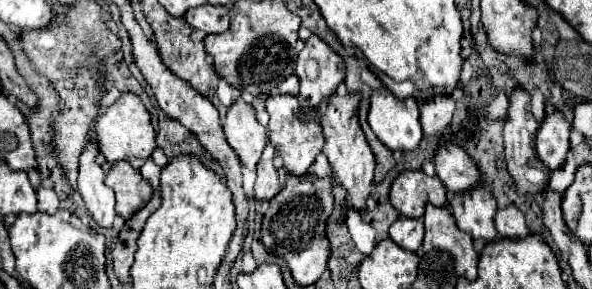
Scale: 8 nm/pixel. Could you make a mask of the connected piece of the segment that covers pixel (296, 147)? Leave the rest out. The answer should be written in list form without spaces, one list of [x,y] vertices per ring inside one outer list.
[[[275,95],[267,99],[269,119],[269,141],[279,149],[285,169],[291,175],[305,175],[313,165],[315,157],[323,149],[323,133],[321,133],[321,117],[317,111],[303,113],[299,107],[299,99],[295,95]]]

